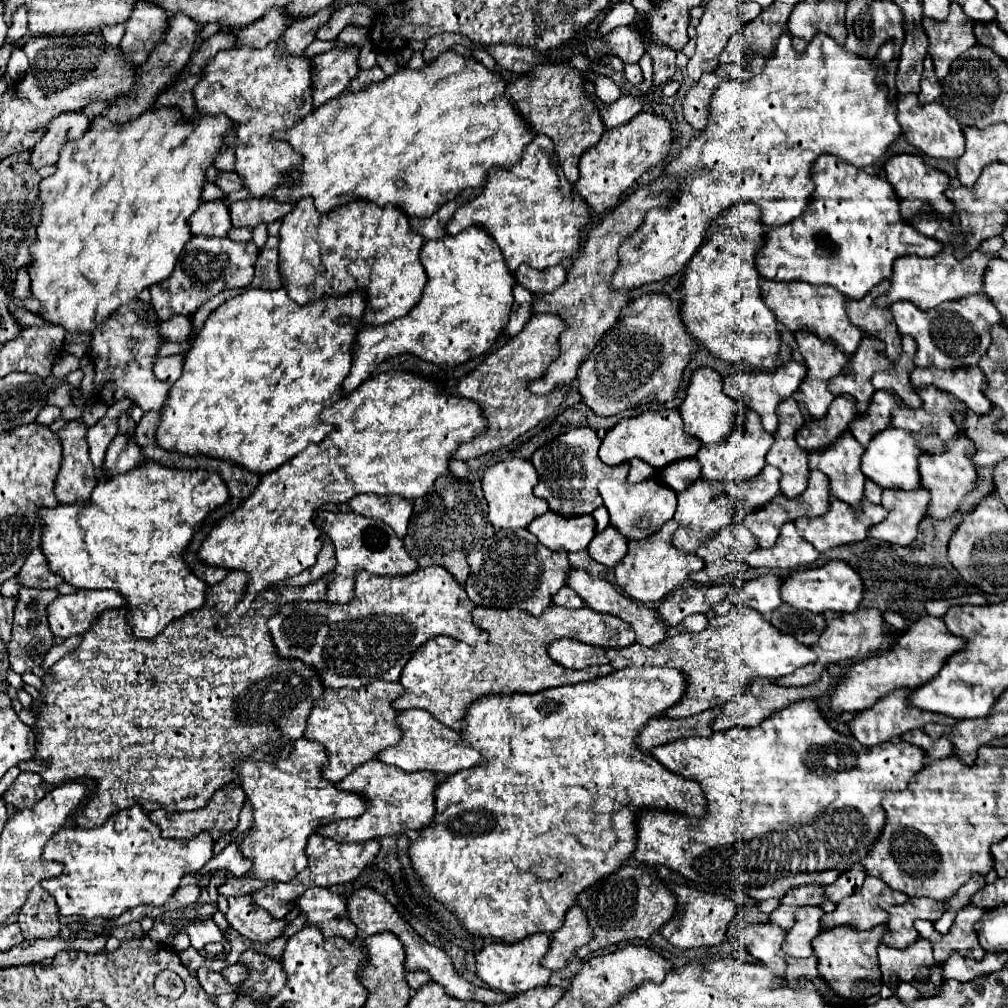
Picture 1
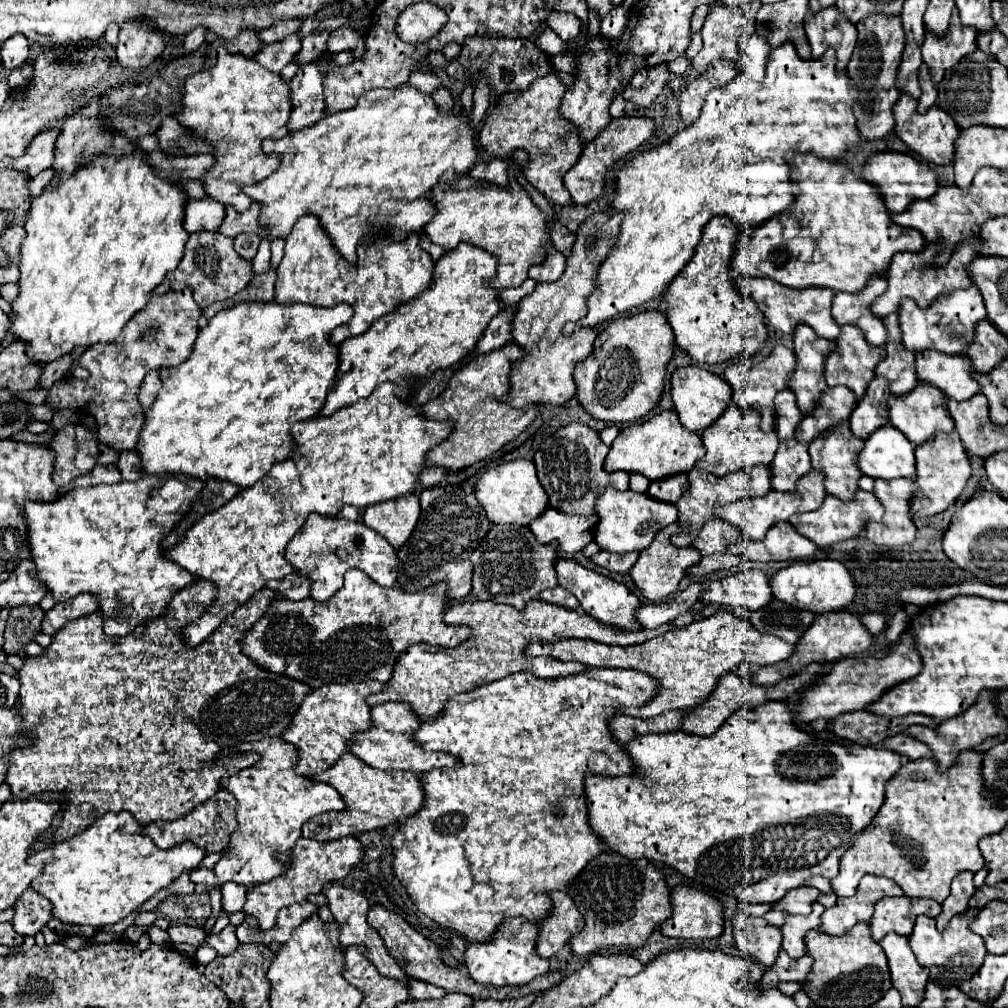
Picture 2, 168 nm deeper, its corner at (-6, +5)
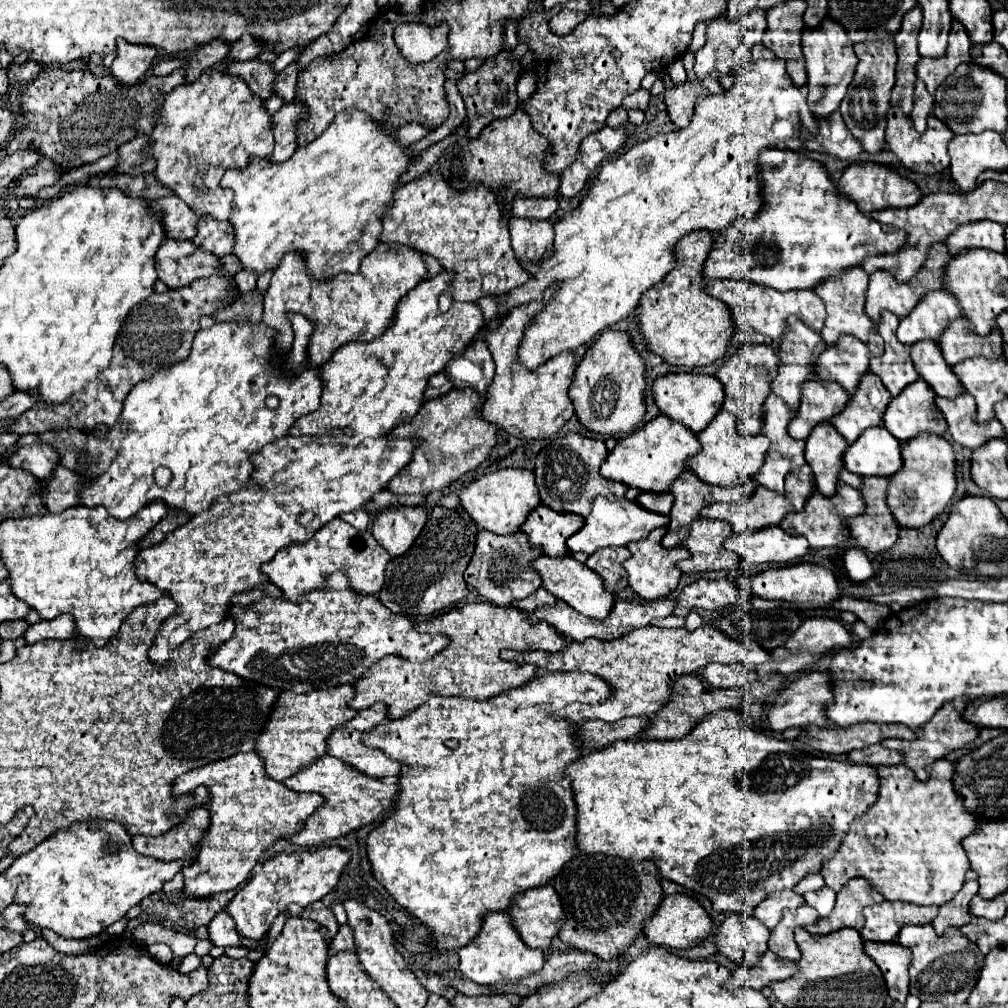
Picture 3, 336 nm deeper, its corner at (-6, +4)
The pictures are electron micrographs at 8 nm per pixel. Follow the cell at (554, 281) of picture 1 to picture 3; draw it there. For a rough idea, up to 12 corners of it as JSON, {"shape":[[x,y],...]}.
{"shape":[[508,220],[518,260],[538,262],[552,254],[548,220]]}

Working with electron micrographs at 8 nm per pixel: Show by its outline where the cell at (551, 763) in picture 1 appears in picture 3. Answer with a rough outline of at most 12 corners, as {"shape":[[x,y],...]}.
{"shape":[[544,674],[430,698],[362,738],[402,762],[372,876],[466,946],[574,858],[557,713]]}

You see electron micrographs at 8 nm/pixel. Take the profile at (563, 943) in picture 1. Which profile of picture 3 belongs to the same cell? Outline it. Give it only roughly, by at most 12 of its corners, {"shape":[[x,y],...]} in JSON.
{"shape":[[550,884],[516,894],[506,912],[530,948],[550,948],[564,922]]}

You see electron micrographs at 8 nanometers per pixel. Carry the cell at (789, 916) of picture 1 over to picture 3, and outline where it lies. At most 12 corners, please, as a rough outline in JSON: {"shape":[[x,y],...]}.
{"shape":[[778,892],[770,894],[754,908],[756,916],[768,930],[782,916]]}

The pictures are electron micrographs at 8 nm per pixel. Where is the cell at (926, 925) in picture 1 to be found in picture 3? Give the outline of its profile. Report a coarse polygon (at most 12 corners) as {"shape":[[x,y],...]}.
{"shape":[[904,926],[910,994],[966,1002],[984,964],[956,928]]}

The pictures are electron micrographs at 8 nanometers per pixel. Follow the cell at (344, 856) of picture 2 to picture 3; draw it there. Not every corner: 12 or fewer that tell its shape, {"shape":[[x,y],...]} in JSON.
{"shape":[[344,848],[278,852],[226,906],[240,938],[262,940],[288,904],[338,884]]}

